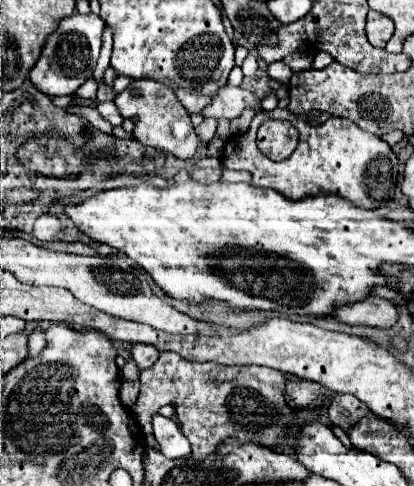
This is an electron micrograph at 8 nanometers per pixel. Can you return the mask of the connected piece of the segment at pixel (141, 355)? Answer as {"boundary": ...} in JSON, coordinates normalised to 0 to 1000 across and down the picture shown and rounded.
{"boundary":[[[329,706],[329,710],[319,710],[314,730],[319,730],[319,739],[329,743],[329,751],[338,759],[353,759],[353,755],[362,755],[382,739],[386,726],[377,722],[372,710],[338,710],[338,706]]]}

